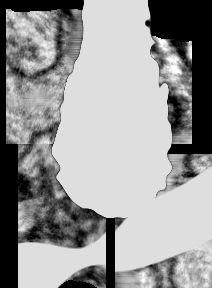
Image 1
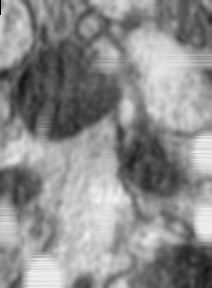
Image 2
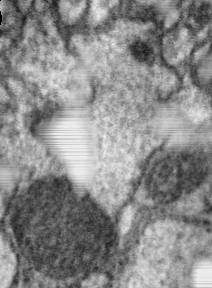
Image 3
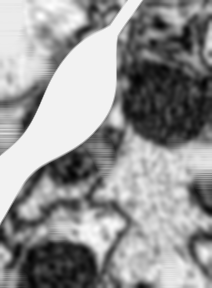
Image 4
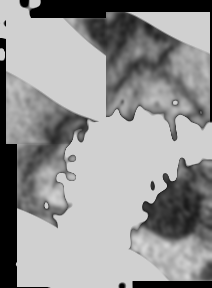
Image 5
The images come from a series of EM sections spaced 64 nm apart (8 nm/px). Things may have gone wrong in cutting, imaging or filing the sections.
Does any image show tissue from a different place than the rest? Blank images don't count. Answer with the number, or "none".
none

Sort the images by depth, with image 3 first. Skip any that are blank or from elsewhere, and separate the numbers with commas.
3, 2, 4, 5, 1

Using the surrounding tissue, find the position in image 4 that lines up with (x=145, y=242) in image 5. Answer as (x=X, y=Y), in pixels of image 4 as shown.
(x=150, y=158)

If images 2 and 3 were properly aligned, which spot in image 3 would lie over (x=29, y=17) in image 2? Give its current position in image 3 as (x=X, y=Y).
(x=7, y=285)

